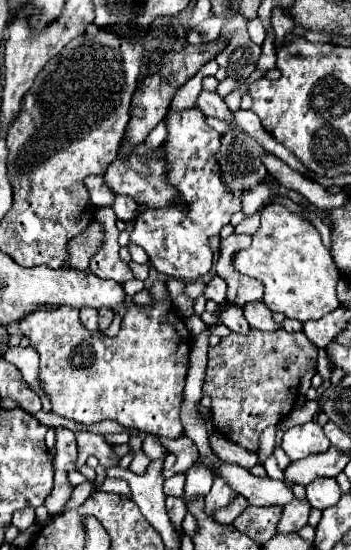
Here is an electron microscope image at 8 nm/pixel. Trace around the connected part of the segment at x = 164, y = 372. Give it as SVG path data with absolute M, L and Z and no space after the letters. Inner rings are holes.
M155 282L149 294L153 304L127 306L115 338L89 332L79 320L79 310L71 306L39 308L21 320L21 334L29 336L41 356L39 378L55 414L79 424L115 420L157 436L183 436L179 406L193 336L177 316L163 282ZM97 376L101 376L99 382Z

